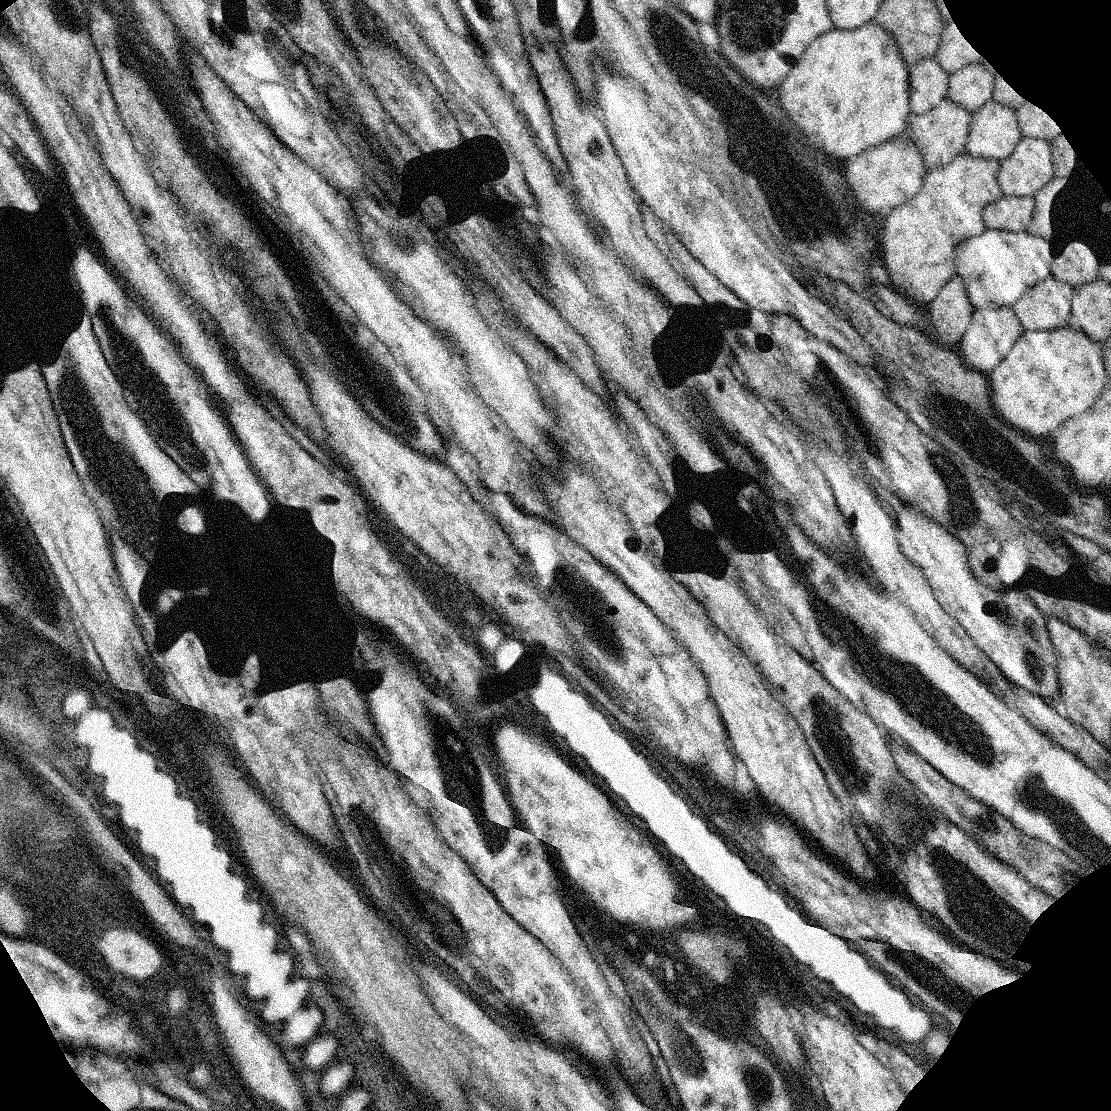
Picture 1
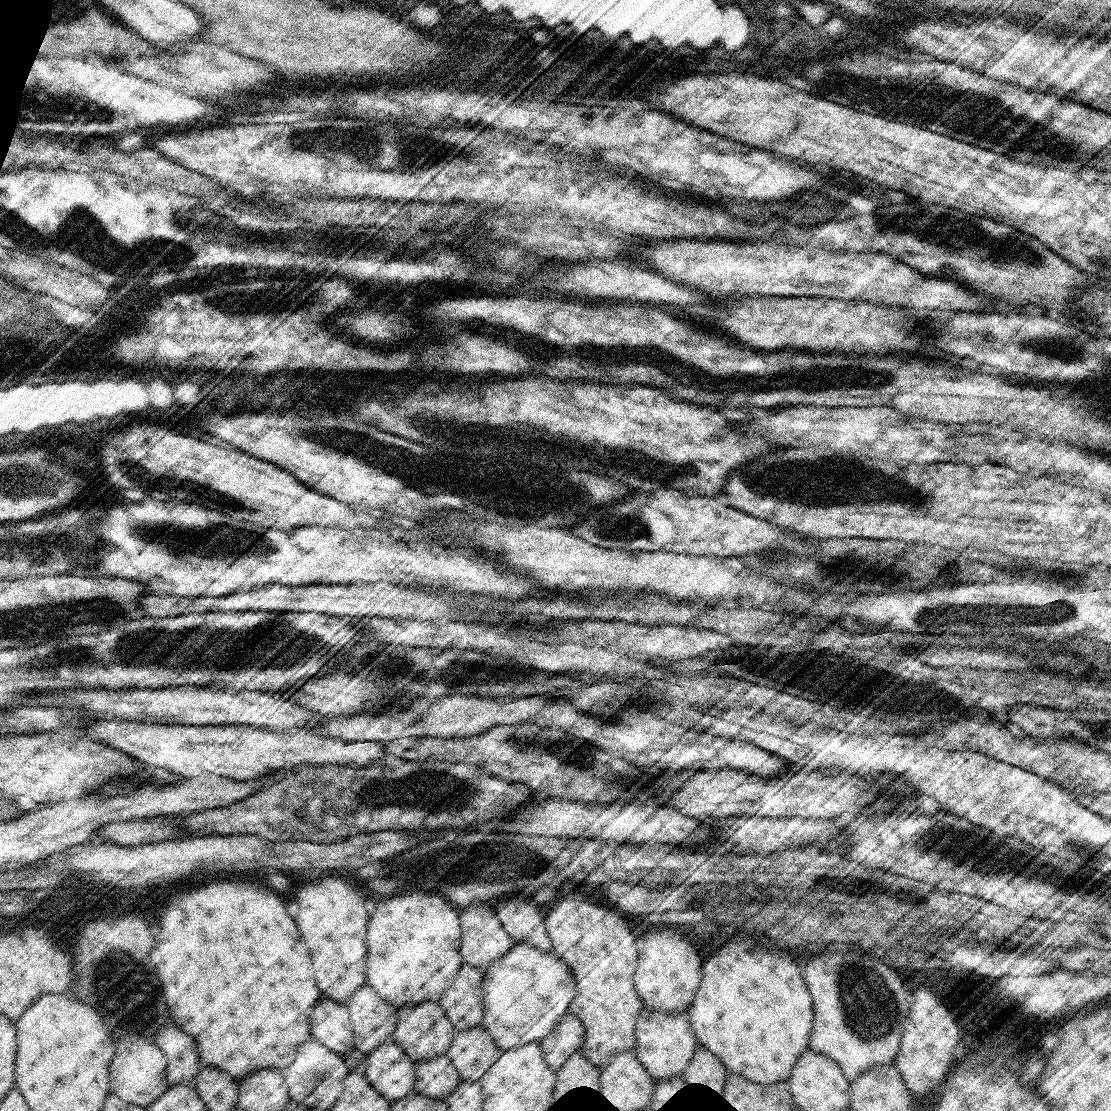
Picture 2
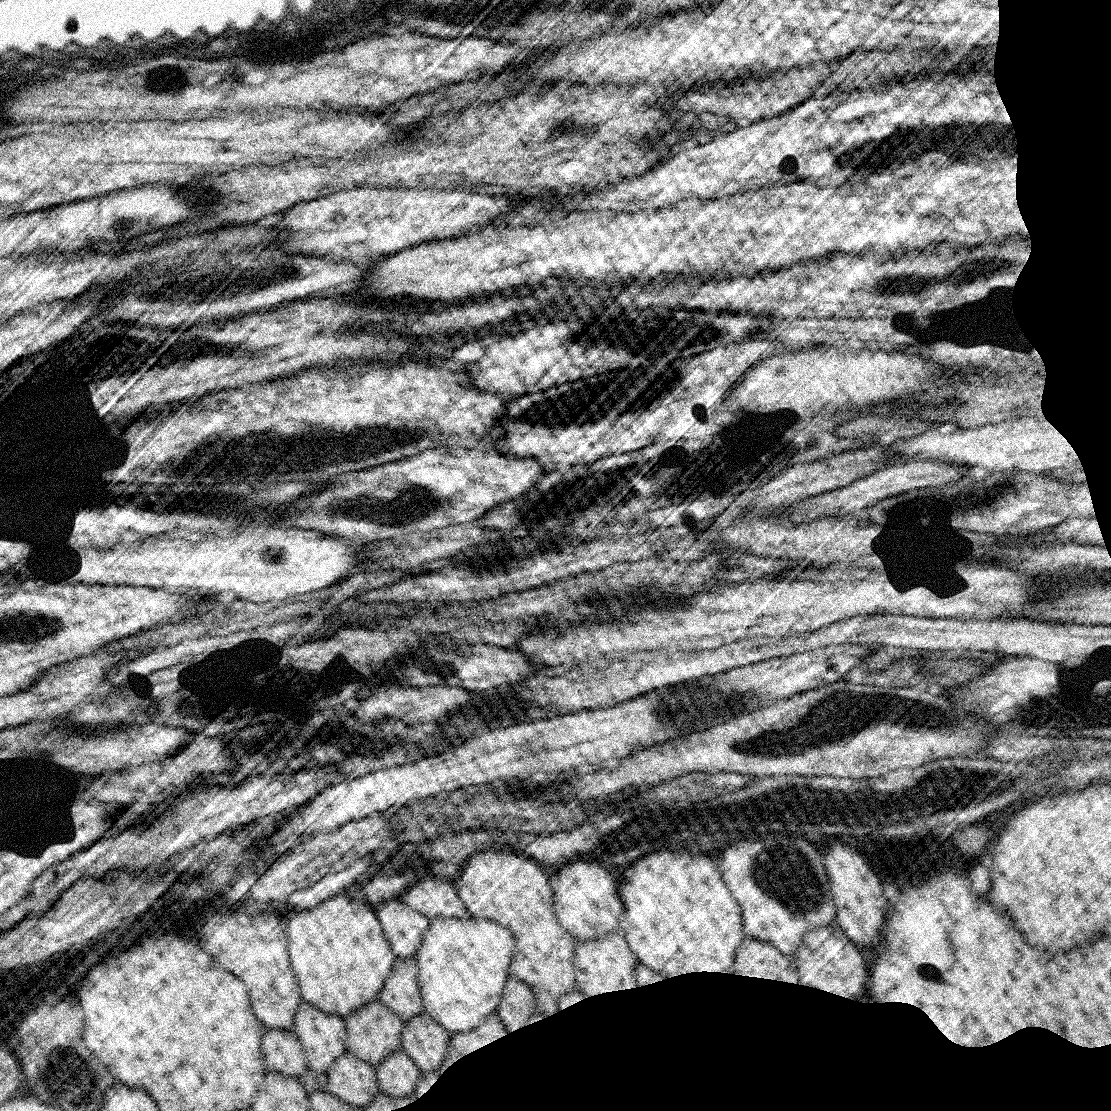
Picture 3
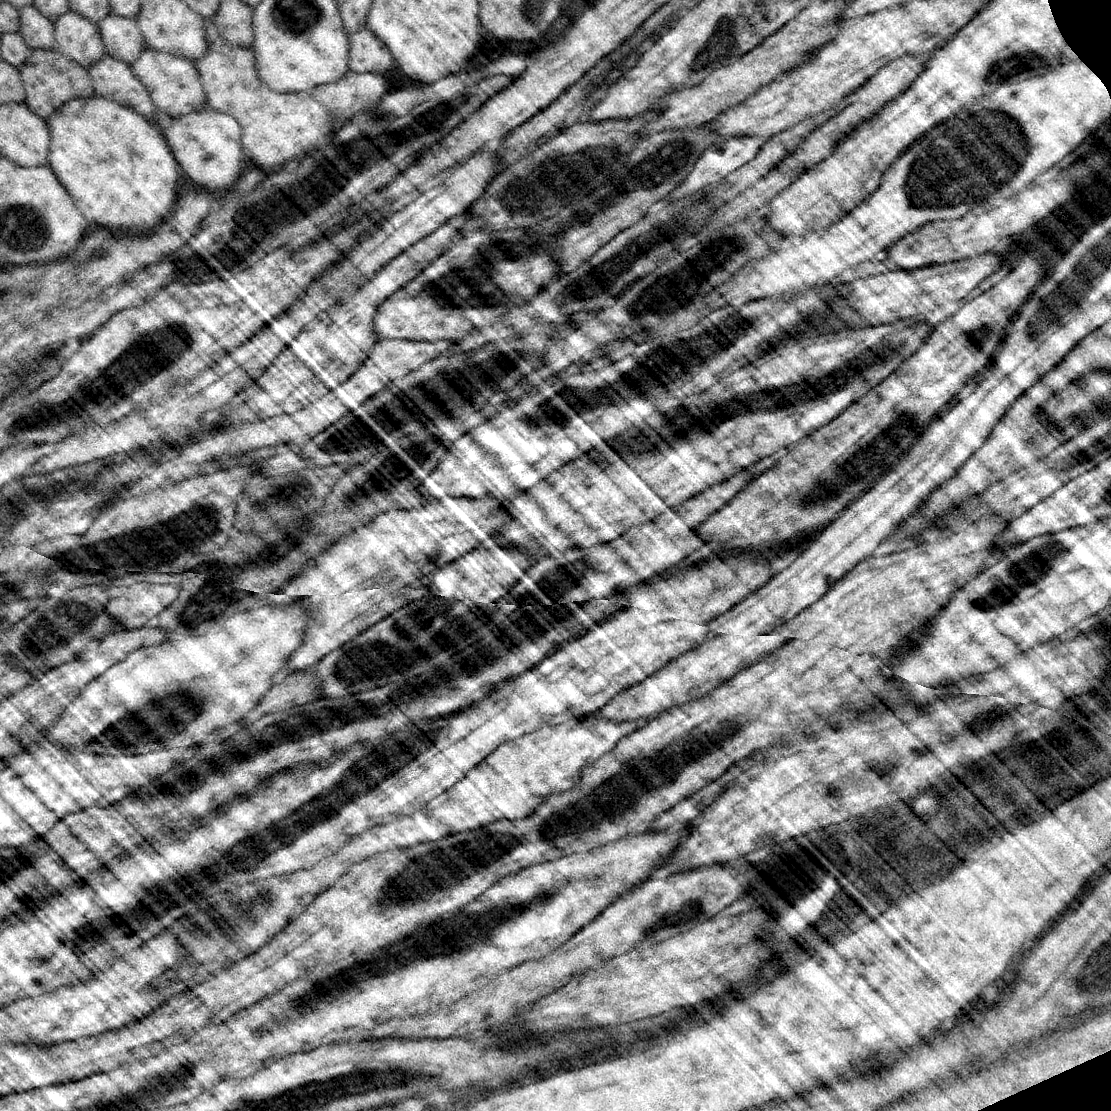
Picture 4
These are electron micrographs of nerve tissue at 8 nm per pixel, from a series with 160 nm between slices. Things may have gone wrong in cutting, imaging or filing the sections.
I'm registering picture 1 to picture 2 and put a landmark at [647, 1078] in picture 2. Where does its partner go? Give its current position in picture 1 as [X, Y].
[957, 132]

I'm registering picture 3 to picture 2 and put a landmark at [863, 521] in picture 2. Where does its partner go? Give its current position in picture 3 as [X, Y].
[680, 424]

